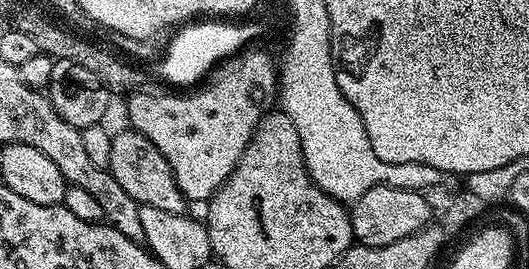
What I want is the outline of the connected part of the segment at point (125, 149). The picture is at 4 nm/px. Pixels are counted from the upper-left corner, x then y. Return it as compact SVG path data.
M134 130L126 131L119 133L116 131L111 137L107 168L113 174L113 178L121 182L125 194L129 194L129 198L136 200L139 205L157 206L157 210L169 210L169 214L186 213L189 202L177 186L169 162L165 162L157 146L153 146L153 142L145 138L145 134Z

